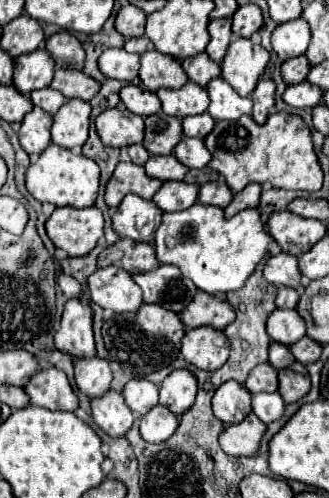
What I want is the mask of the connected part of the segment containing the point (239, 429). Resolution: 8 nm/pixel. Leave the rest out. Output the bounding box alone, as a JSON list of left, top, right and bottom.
[219,413,265,457]

